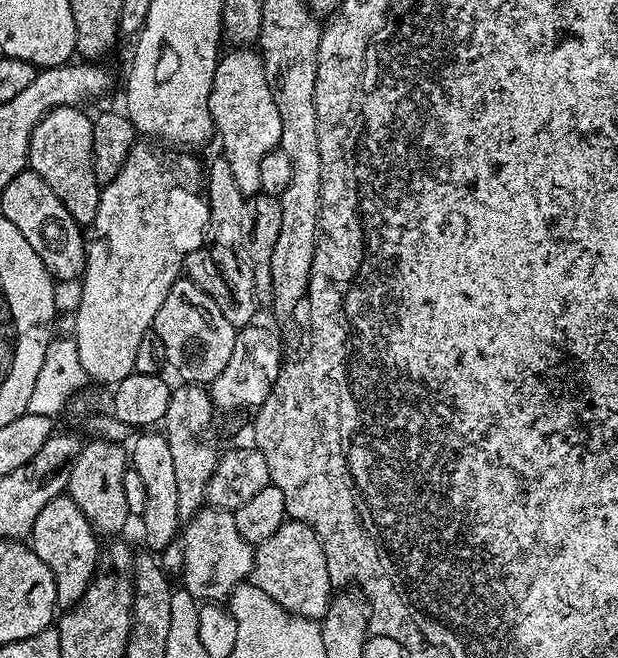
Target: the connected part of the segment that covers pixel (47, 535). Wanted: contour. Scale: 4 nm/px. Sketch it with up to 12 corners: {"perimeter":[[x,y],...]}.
{"perimeter":[[65,494],[34,518],[30,546],[73,608],[102,551],[92,523]]}

